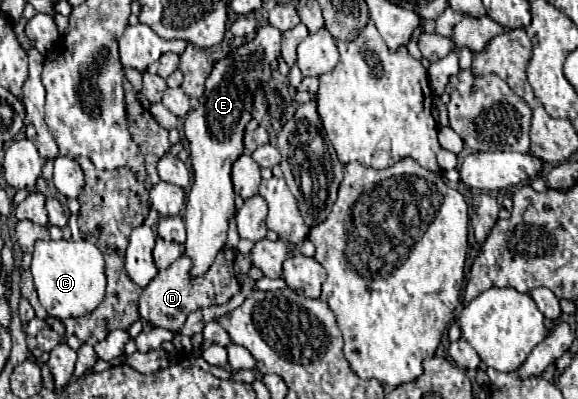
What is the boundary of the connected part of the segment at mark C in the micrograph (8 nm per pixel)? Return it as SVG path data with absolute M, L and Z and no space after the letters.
M38 240L32 252L32 276L40 304L54 318L78 318L92 312L102 300L106 290L104 258L100 250L88 240Z

